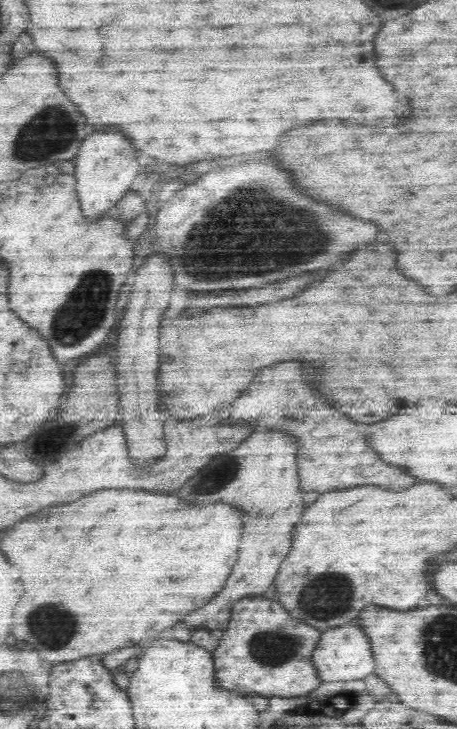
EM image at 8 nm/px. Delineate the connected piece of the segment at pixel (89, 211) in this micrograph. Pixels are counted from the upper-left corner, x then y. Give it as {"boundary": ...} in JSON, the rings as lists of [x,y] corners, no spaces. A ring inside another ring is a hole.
{"boundary":[[[100,132],[90,134],[78,154],[74,164],[74,178],[76,178],[76,193],[80,200],[80,214],[88,222],[106,220],[112,207],[126,194],[131,193],[132,182],[140,174],[140,164],[136,156],[132,156],[134,148],[122,134],[114,132]],[[128,152],[128,154],[126,154]]]}

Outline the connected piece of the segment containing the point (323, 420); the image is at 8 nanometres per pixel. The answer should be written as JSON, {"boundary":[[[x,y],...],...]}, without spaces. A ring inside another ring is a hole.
{"boundary":[[[274,364],[270,368],[262,368],[250,380],[248,388],[234,400],[232,412],[224,418],[224,424],[250,426],[254,430],[280,430],[284,434],[292,434],[298,444],[296,462],[302,492],[344,490],[362,484],[380,486],[384,490],[402,488],[392,484],[408,486],[408,478],[396,478],[406,476],[402,470],[378,462],[378,456],[370,452],[354,422],[350,422],[344,414],[328,408],[320,398],[316,402],[316,394],[308,390],[302,374],[304,372],[300,372],[298,364]],[[316,426],[326,426],[326,430],[316,430]]]}

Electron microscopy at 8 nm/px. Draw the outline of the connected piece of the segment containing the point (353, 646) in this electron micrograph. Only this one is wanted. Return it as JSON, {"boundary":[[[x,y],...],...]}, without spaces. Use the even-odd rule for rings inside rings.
{"boundary":[[[347,624],[321,633],[316,648],[312,652],[310,663],[317,673],[318,681],[322,683],[350,684],[352,680],[364,681],[374,673],[374,657],[370,650],[370,643],[362,630],[356,625]]]}

